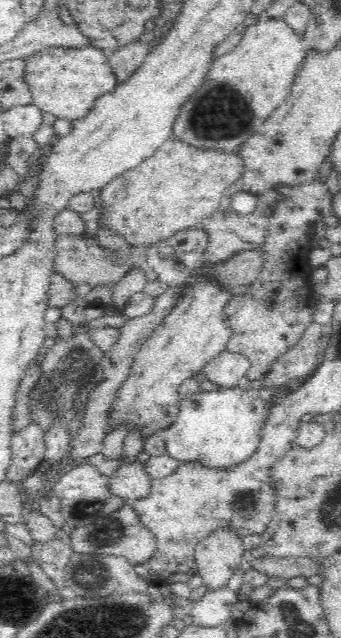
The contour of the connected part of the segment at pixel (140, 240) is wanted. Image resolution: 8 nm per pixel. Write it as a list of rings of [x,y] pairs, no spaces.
[[[166,140],[153,156],[146,158],[139,166],[131,168],[113,178],[109,184],[100,189],[101,214],[99,225],[104,224],[123,235],[128,245],[151,244],[169,238],[177,232],[201,226],[202,222],[209,218],[221,204],[223,192],[231,186],[235,180],[239,180],[245,172],[241,156],[235,152],[221,152],[215,148],[199,150],[183,140]]]

